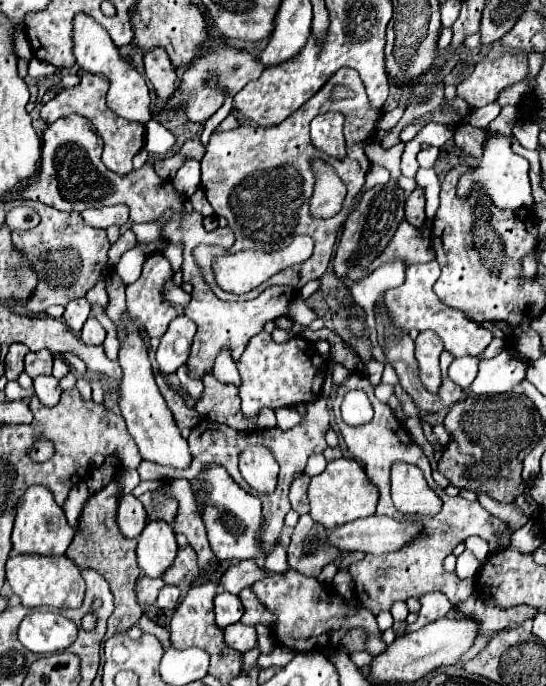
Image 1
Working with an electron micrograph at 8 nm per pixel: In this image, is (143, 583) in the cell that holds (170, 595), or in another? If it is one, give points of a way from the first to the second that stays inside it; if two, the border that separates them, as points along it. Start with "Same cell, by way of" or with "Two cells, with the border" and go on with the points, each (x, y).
Two cells, with the border (155, 606), (156, 600), (158, 599), (158, 594), (165, 585)

